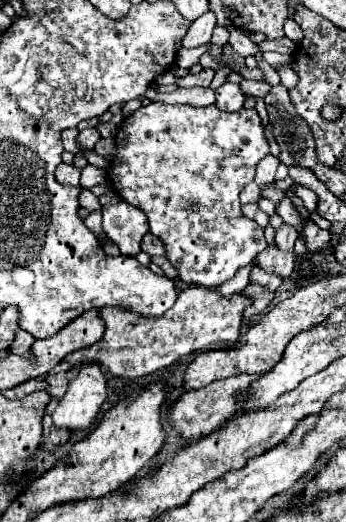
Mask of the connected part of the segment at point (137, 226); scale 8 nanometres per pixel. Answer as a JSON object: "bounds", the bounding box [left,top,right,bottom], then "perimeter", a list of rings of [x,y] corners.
{"bounds":[103,201,149,257],"perimeter":[[[121,201],[103,207],[103,231],[121,249],[121,255],[135,257],[141,253],[139,245],[149,233],[149,223],[137,207]]]}

